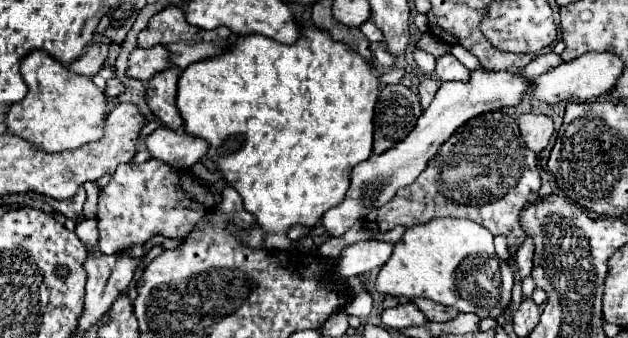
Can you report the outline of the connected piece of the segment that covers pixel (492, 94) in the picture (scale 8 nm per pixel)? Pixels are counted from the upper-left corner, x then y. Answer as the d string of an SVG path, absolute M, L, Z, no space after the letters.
M474 70L470 76L470 82L442 82L440 88L436 90L436 96L432 100L432 104L428 106L428 110L418 118L416 128L412 130L412 134L398 142L398 146L392 146L390 150L382 152L382 154L372 154L366 162L360 162L354 170L352 170L352 182L350 188L346 192L346 198L326 210L326 214L322 216L322 226L330 236L344 236L344 232L354 226L356 222L364 220L372 208L378 208L382 204L386 204L398 188L412 184L418 174L426 168L428 160L438 152L440 144L450 138L450 134L462 126L466 120L488 112L488 110L500 110L506 106L516 106L520 104L522 96L526 94L526 86L528 86L528 78L522 78L518 74L512 72L492 72L492 70Z

